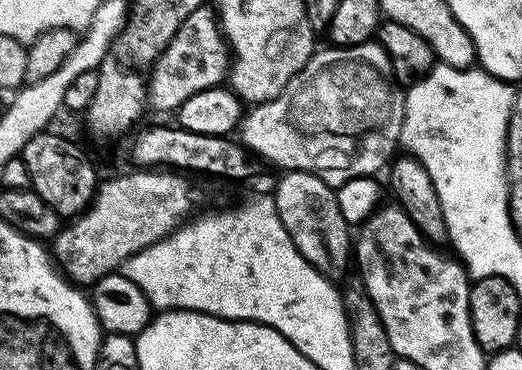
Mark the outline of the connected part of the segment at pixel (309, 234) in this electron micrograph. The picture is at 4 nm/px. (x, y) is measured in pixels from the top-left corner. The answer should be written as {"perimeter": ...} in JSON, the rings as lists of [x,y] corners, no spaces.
{"perimeter":[[[290,170],[281,176],[283,177],[272,195],[276,202],[277,214],[292,238],[293,245],[318,272],[338,273],[347,262],[350,262],[352,234],[350,225],[340,212],[335,189],[311,172]]]}

